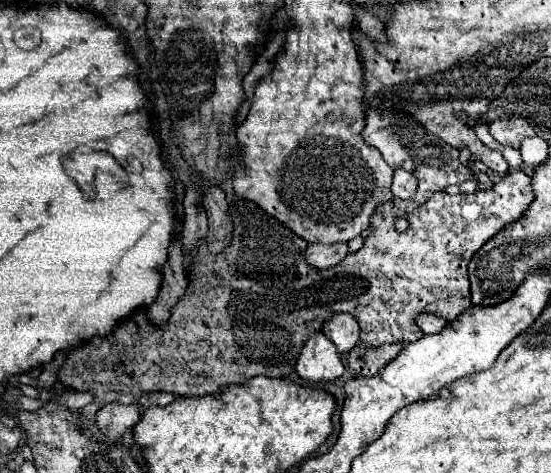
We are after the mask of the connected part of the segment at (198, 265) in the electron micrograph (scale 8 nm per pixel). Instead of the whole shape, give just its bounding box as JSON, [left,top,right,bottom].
[57,170,533,406]

